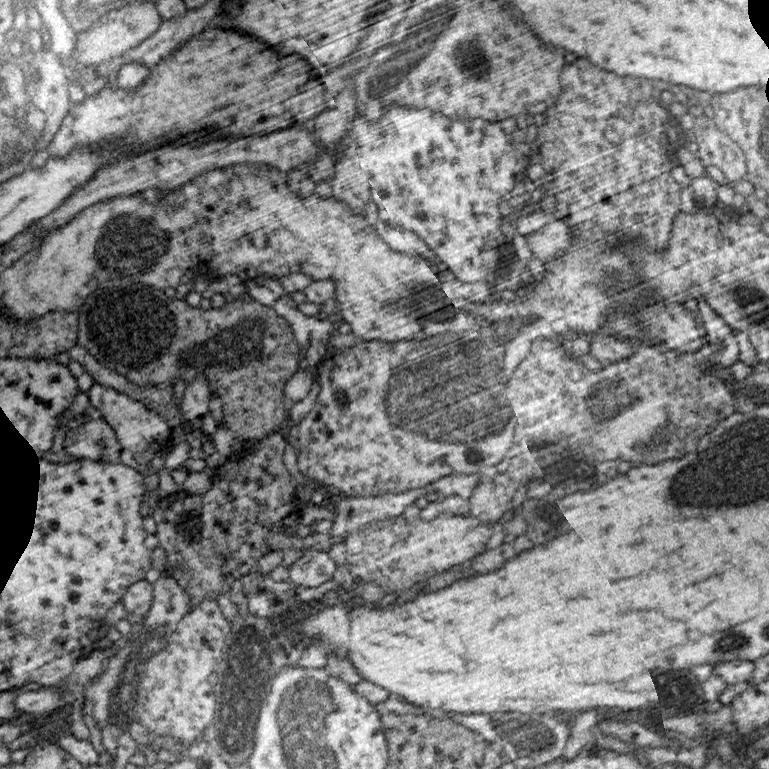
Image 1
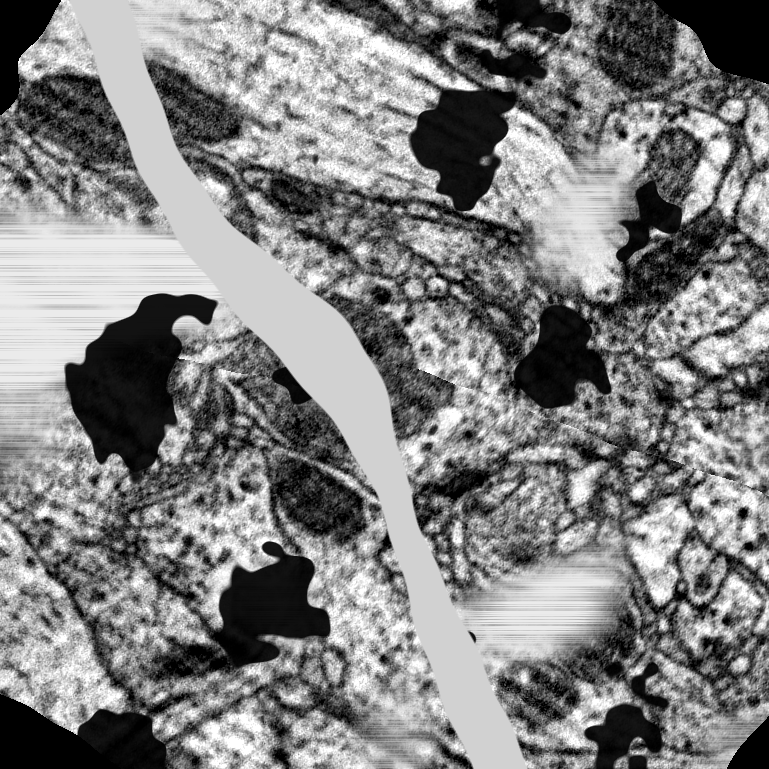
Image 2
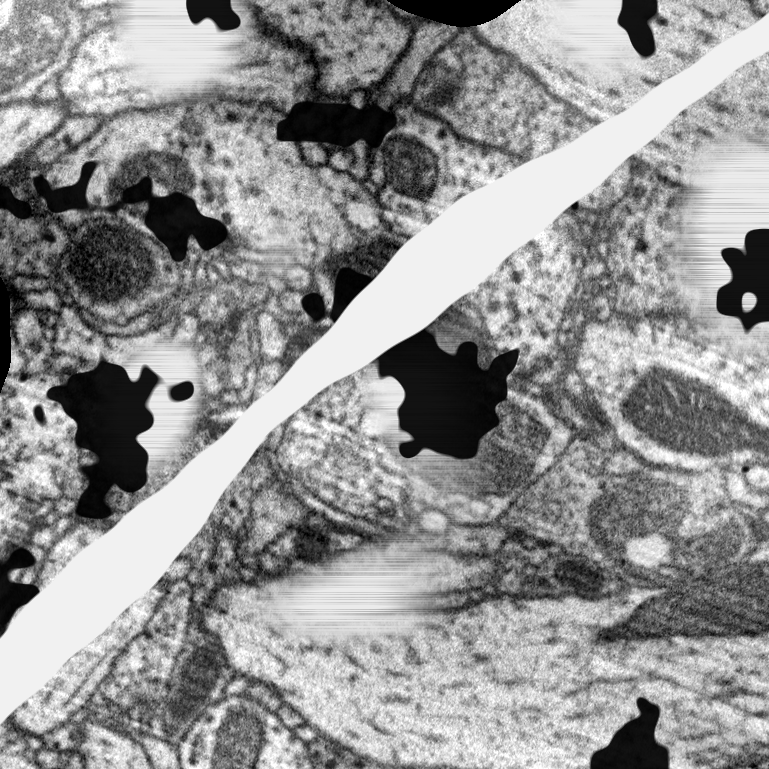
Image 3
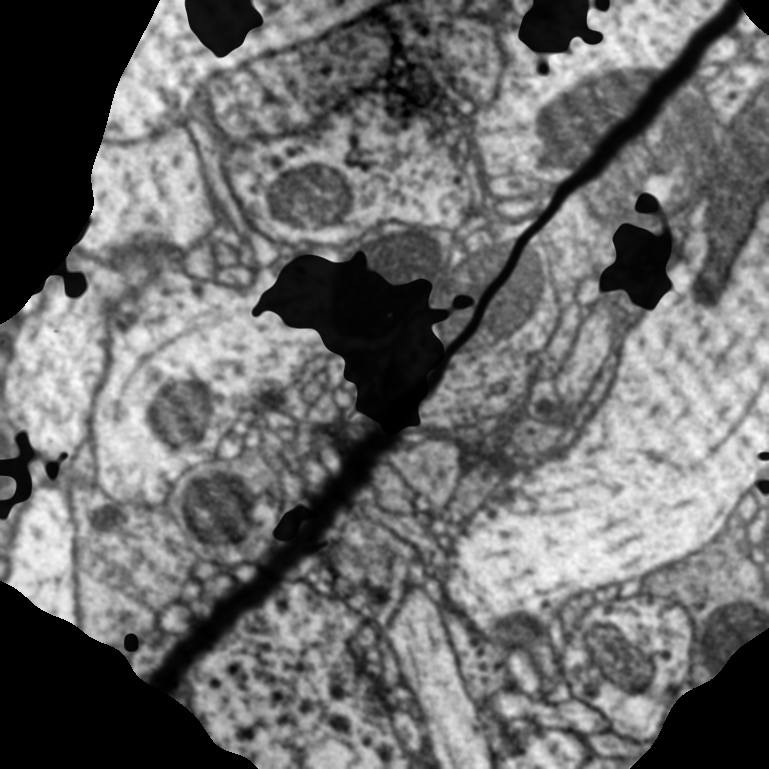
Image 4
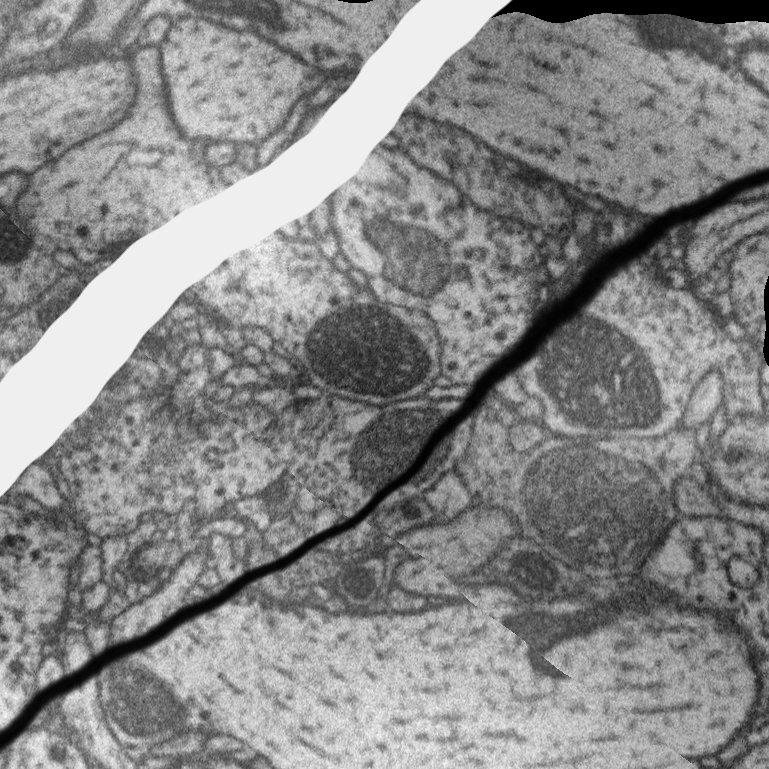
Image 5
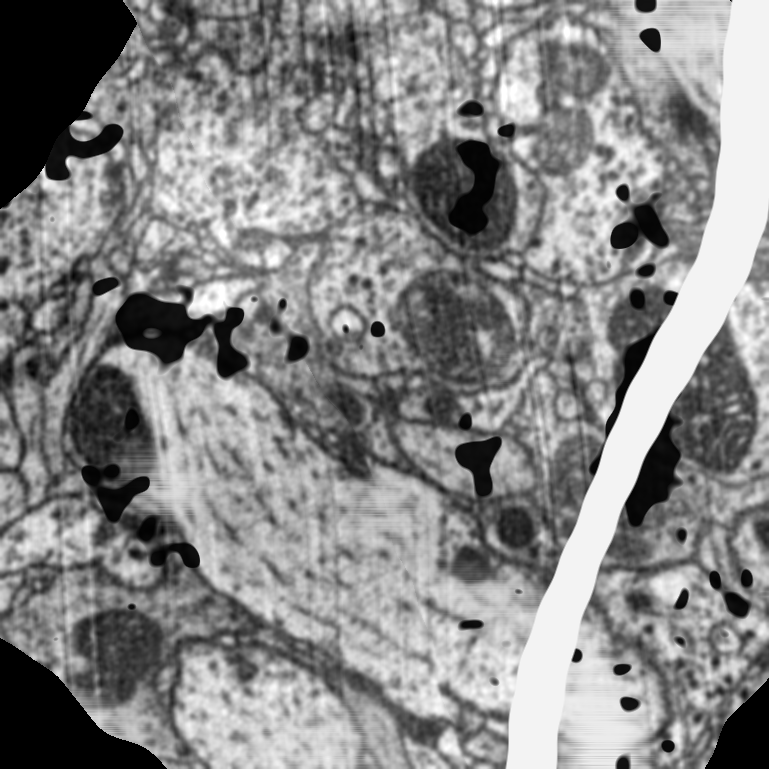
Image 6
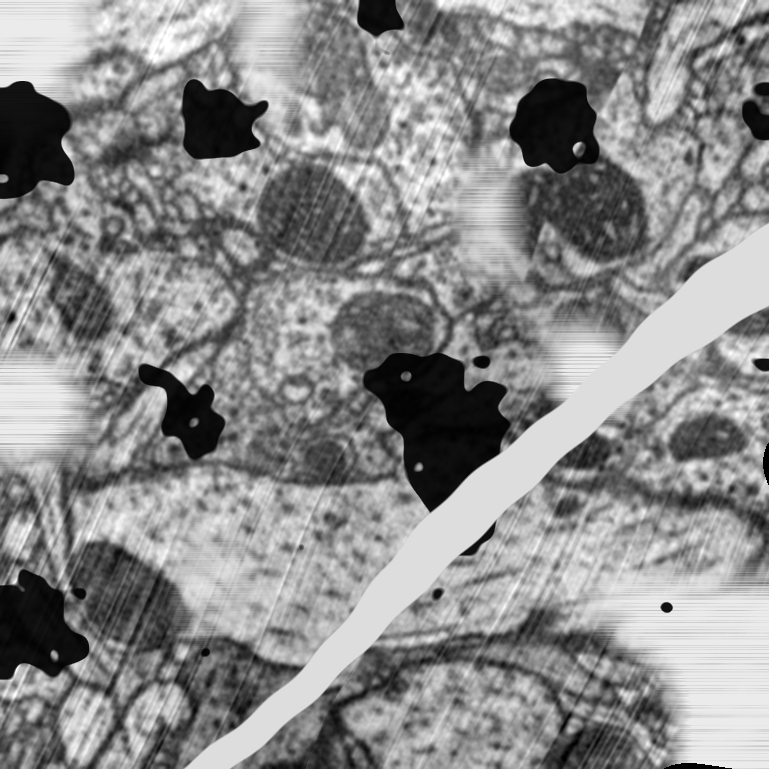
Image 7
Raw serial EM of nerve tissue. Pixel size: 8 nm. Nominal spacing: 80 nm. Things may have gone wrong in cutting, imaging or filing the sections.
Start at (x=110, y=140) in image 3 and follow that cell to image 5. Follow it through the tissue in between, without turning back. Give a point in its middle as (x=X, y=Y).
(x=137, y=187)

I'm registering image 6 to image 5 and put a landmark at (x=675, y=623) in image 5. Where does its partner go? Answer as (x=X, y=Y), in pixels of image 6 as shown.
(x=638, y=642)

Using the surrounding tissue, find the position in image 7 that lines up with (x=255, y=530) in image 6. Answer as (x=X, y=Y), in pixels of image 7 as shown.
(x=295, y=595)

